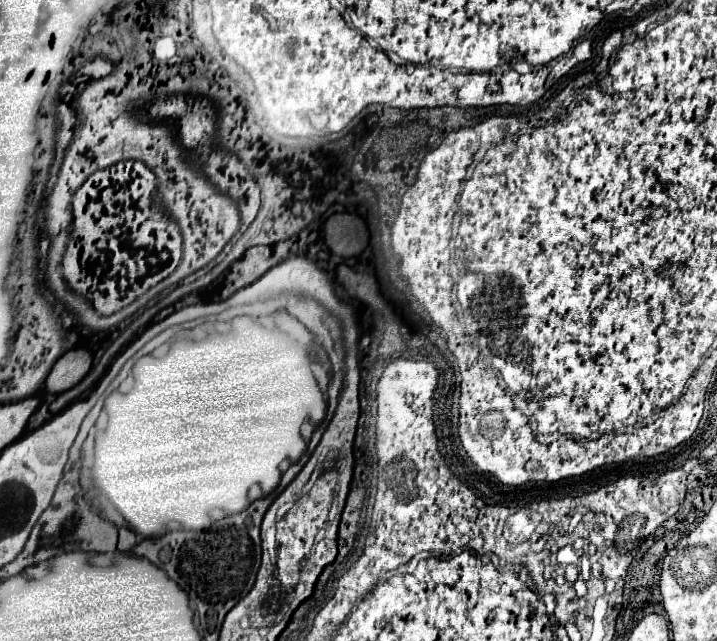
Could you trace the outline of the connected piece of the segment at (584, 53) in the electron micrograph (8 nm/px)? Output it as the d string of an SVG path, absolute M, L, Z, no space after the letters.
M585 38L581 40L573 50L571 60L575 60L575 64L583 62L592 58L592 38Z

